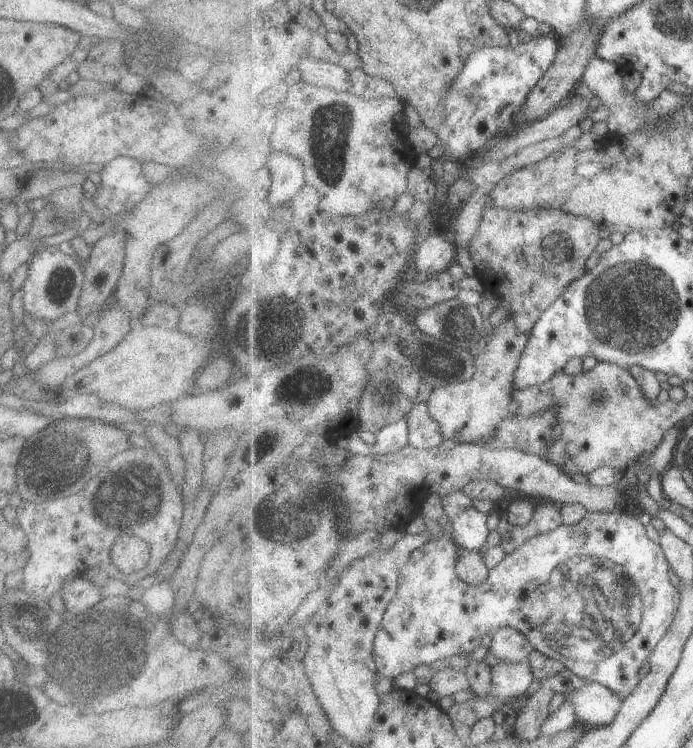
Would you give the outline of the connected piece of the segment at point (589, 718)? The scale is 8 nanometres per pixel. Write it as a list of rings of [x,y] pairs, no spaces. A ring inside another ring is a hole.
[[[588,682],[581,689],[566,696],[567,700],[576,704],[580,723],[593,728],[611,725],[624,704],[624,698],[600,683]]]

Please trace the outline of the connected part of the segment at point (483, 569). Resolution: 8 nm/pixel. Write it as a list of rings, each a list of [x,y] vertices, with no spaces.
[[[460,542],[457,554],[457,571],[466,584],[480,586],[488,580],[491,569],[484,562],[483,553],[471,550]]]

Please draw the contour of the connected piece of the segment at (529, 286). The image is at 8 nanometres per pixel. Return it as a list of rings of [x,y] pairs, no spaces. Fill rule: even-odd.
[[[490,208],[485,210],[480,228],[472,238],[469,249],[487,287],[497,286],[496,292],[511,305],[510,315],[516,318],[518,328],[530,336],[542,315],[557,300],[560,300],[560,297],[572,286],[572,283],[580,280],[589,271],[588,260],[594,254],[594,250],[598,250],[598,244],[601,244],[602,241],[600,231],[600,225],[596,224],[596,221],[590,217],[570,214],[562,209],[514,211],[506,210],[506,208]],[[552,234],[568,234],[572,238],[574,248],[572,248],[572,258],[570,260],[566,260],[562,264],[552,264],[546,258],[546,256],[556,254],[554,250],[544,246],[546,240]]]

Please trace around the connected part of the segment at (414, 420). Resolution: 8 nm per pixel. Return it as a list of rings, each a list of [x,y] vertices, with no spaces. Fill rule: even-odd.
[[[428,401],[417,404],[409,414],[410,442],[422,450],[432,450],[446,441],[442,424],[434,420]]]

